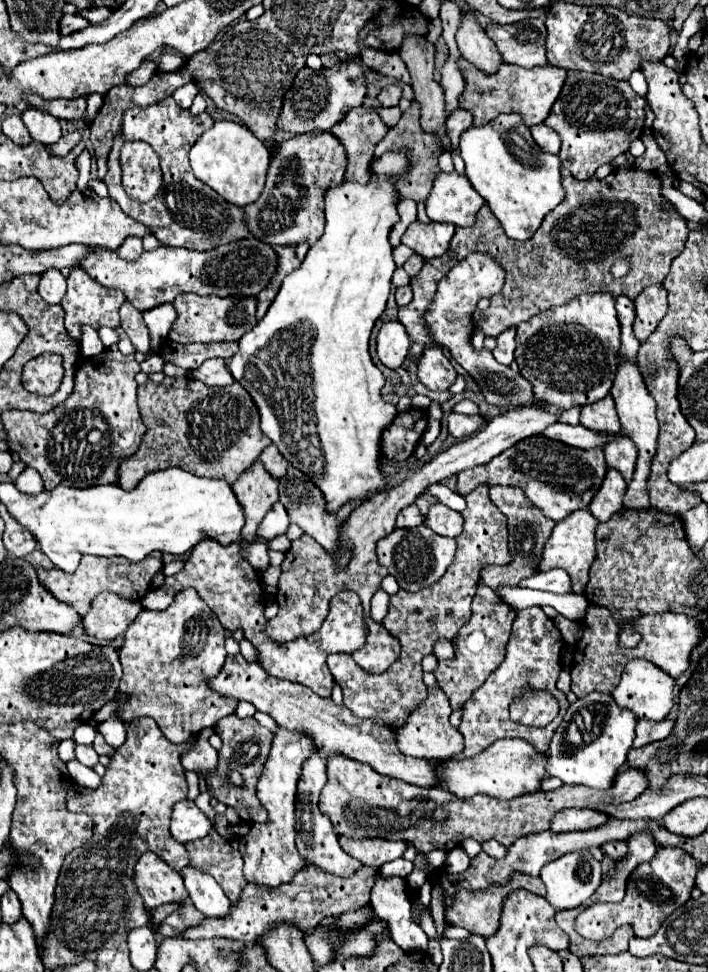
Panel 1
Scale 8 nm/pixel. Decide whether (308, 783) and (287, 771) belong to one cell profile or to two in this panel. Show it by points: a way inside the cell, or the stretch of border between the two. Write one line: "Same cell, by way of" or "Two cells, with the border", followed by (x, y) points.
Two cells, with the border (307, 863), (306, 858), (300, 855), (295, 842), (296, 787), (301, 775), (301, 762), (304, 762), (305, 758), (309, 757), (309, 754), (317, 752)

